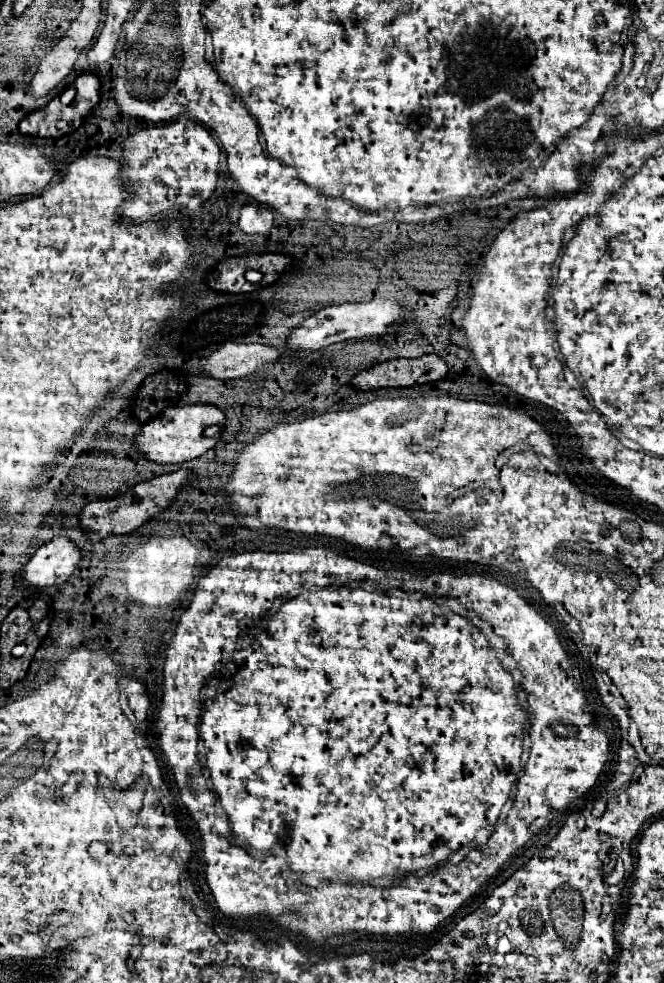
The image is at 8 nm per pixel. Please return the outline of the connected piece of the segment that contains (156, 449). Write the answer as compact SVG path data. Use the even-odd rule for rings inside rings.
M181 406L169 408L159 418L151 420L141 428L135 436L135 446L141 456L155 464L181 464L187 460L199 458L203 452L211 450L217 442L213 438L205 438L203 430L207 426L221 426L225 422L225 414L215 406Z

